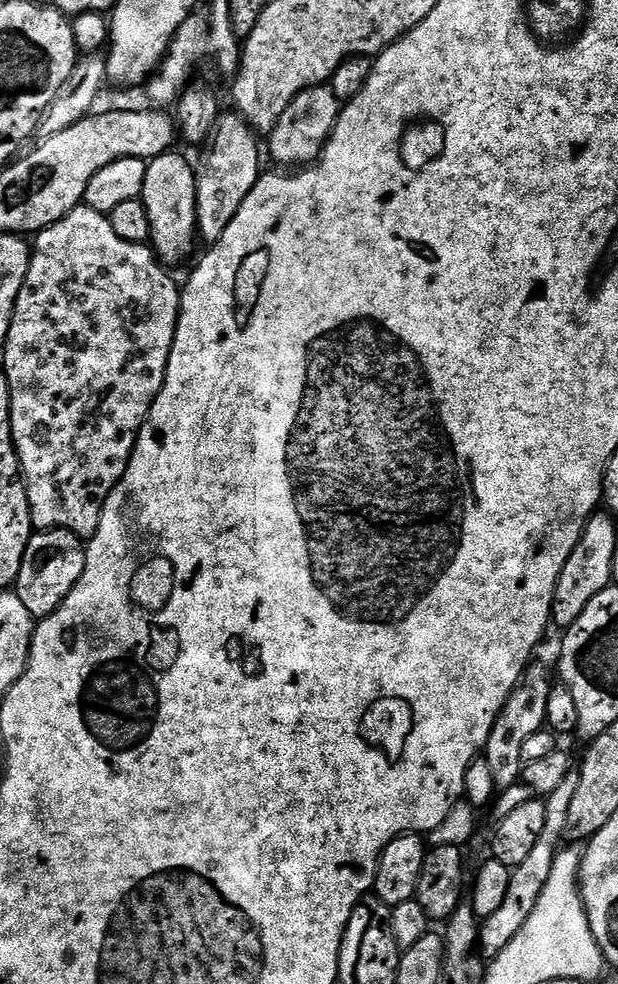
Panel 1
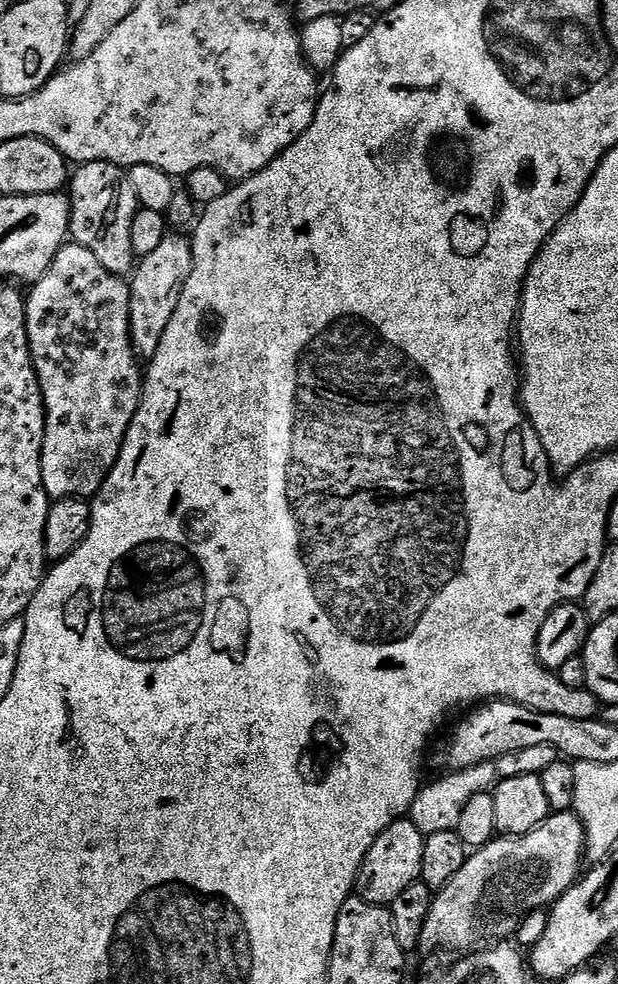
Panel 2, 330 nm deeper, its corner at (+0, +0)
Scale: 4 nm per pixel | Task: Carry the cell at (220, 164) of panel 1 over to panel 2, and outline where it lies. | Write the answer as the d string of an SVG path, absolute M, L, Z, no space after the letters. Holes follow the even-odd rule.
M169 234L166 238L162 238L161 244L151 254L139 257L130 276L132 290L130 334L137 356L141 358L155 356L158 342L162 342L162 334L166 334L166 326L170 326L170 318L174 318L174 310L178 310L178 302L182 298L186 278L190 278L190 270L193 266L192 242L184 234Z

